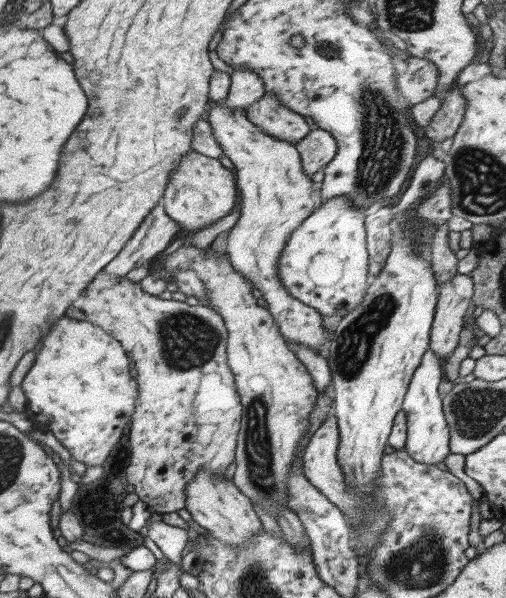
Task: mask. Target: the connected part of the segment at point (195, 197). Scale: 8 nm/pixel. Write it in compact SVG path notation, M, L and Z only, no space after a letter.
M196 151L185 154L179 165L170 173L161 203L165 214L180 224L185 233L194 234L216 224L234 210L238 202L235 171L224 167L218 159L201 155Z

